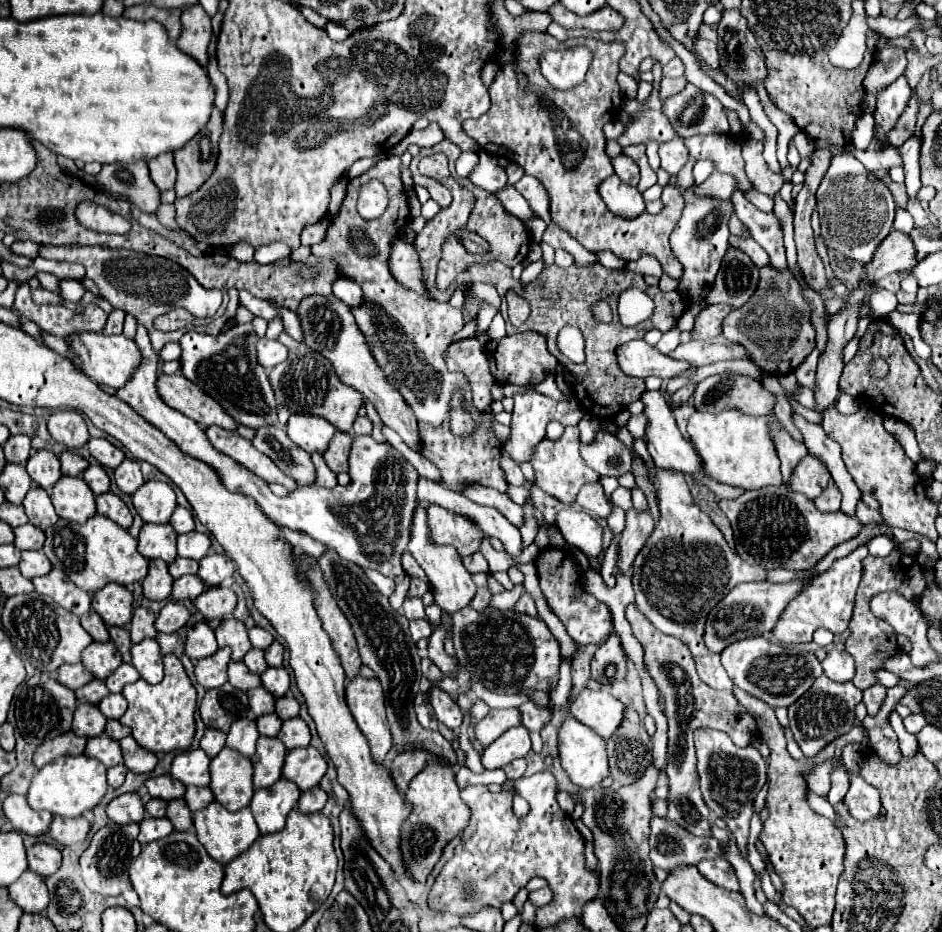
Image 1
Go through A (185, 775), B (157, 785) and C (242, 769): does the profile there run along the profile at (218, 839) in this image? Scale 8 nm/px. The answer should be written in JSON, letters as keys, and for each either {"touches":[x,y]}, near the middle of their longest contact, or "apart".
{"A":"apart","B":"apart","C":{"touches":[226,808]}}

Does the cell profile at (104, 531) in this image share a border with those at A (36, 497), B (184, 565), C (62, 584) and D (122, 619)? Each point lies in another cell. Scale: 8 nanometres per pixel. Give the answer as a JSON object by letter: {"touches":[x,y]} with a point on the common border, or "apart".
{"A":{"touches":[52,524]},"B":"apart","C":{"touches":[71,580]},"D":{"touches":[107,584]}}

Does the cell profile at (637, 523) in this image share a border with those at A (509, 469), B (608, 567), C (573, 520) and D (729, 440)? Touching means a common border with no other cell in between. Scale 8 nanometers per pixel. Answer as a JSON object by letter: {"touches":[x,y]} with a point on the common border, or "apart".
{"A":"apart","B":{"touches":[618,552]},"C":"apart","D":"apart"}

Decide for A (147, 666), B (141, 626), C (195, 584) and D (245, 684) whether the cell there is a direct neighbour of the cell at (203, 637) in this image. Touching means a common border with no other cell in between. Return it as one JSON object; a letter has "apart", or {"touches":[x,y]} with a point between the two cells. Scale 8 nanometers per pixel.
{"A":"apart","B":"apart","C":"apart","D":"apart"}

